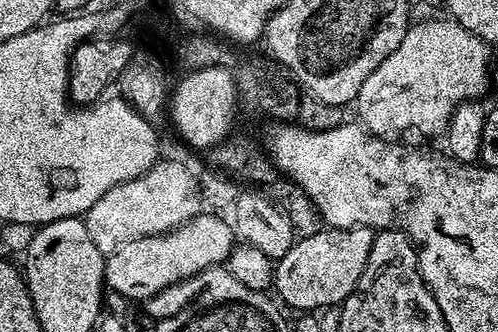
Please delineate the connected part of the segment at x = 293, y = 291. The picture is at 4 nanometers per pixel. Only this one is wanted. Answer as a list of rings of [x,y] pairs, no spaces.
[[[334,227],[323,229],[314,235],[298,238],[294,242],[293,248],[275,263],[275,291],[278,291],[276,294],[279,296],[280,302],[286,308],[294,307],[297,313],[313,313],[318,310],[316,307],[333,309],[344,303],[347,296],[355,289],[355,285],[367,265],[374,234],[375,231],[372,227]]]

